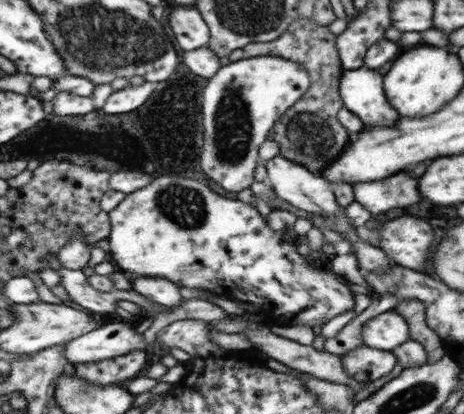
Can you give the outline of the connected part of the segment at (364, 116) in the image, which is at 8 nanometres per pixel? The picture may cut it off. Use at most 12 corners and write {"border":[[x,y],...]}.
{"border":[[372,70],[341,76],[343,107],[366,126],[394,126],[382,76]]}

